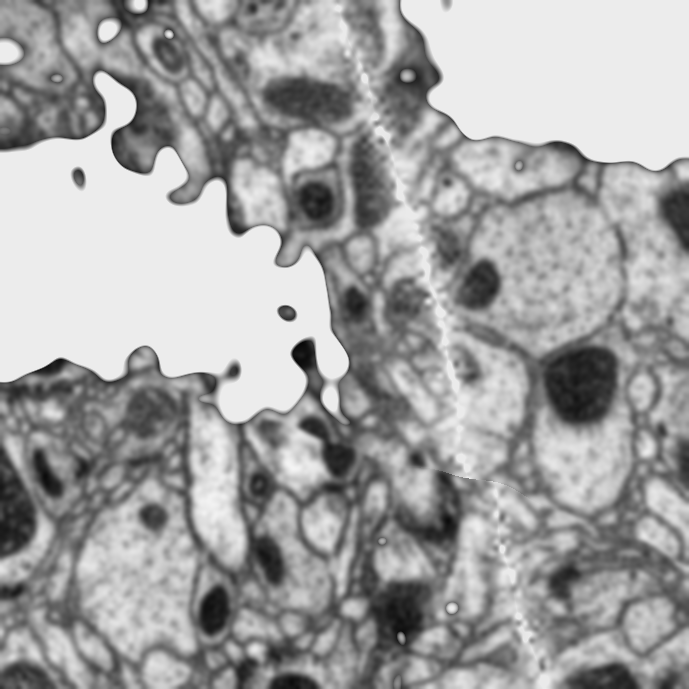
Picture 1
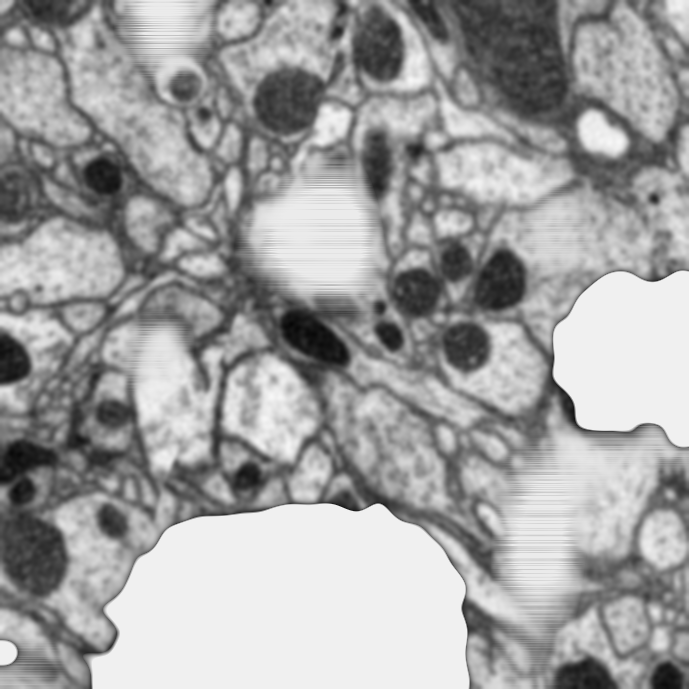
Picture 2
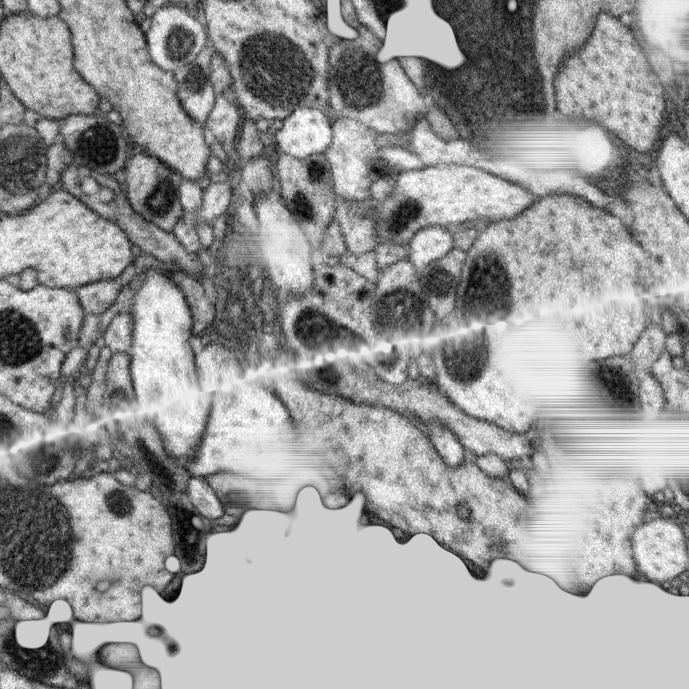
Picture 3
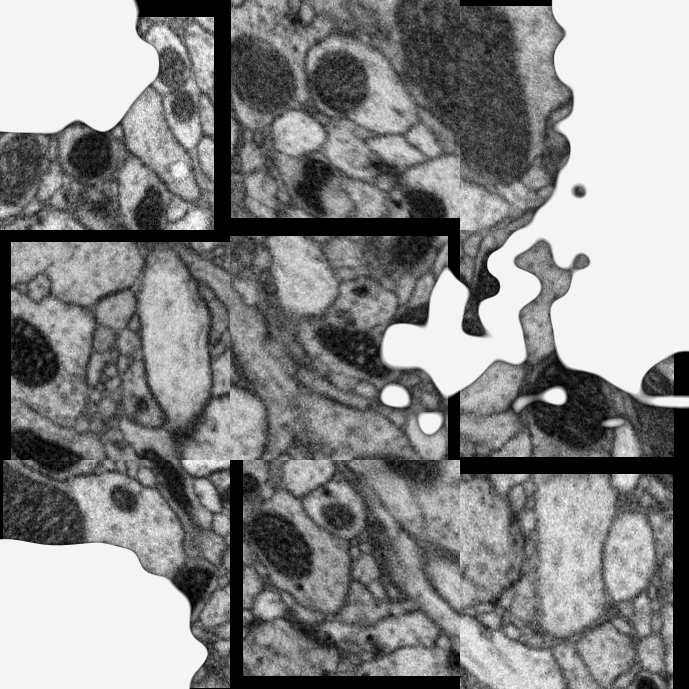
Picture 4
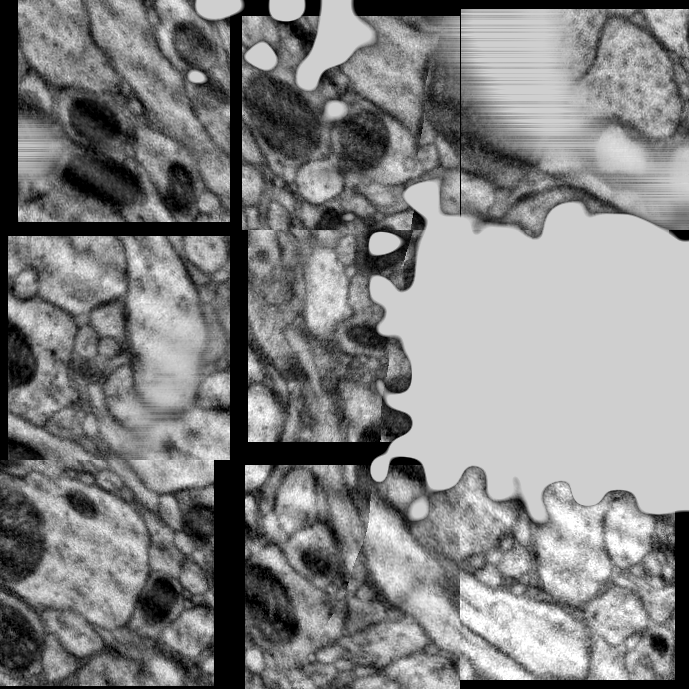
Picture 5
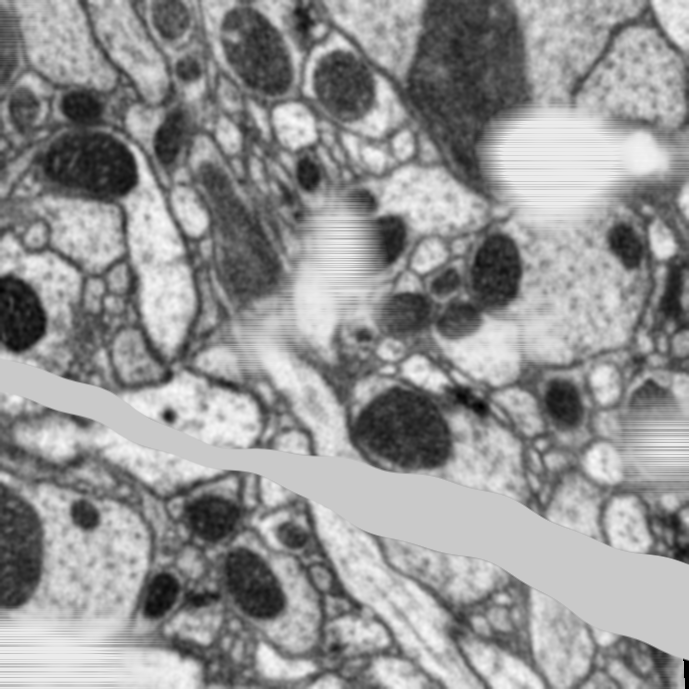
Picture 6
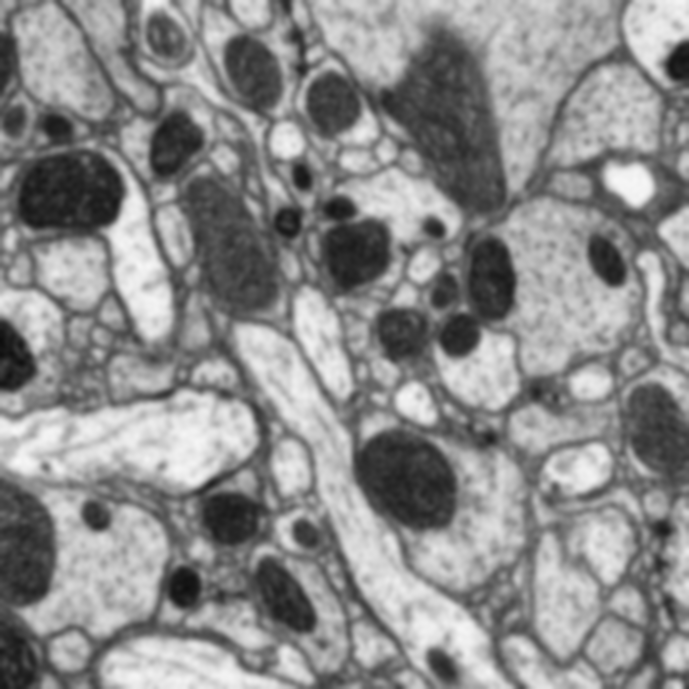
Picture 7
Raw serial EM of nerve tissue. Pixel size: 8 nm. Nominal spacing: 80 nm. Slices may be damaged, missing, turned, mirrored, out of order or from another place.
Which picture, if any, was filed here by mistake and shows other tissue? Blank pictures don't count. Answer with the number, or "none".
none

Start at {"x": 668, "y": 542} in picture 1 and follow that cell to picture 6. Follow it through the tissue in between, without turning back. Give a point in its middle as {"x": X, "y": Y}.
{"x": 630, "y": 538}

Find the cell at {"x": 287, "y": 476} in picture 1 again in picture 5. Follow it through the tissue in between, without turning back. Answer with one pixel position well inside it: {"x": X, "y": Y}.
{"x": 197, "y": 456}

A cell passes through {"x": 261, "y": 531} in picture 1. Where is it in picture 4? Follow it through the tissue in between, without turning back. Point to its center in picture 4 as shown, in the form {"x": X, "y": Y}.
{"x": 303, "y": 559}

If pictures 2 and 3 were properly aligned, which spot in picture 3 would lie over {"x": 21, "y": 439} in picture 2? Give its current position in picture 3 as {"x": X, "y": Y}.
{"x": 33, "y": 425}

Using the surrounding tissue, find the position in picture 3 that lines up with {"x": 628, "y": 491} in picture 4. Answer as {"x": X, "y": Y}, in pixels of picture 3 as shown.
{"x": 646, "y": 497}

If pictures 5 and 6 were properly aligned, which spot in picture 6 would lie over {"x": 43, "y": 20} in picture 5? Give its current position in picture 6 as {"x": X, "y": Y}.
{"x": 45, "y": 21}

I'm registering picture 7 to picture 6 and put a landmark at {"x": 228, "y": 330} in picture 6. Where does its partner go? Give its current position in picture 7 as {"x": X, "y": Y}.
{"x": 225, "y": 336}

